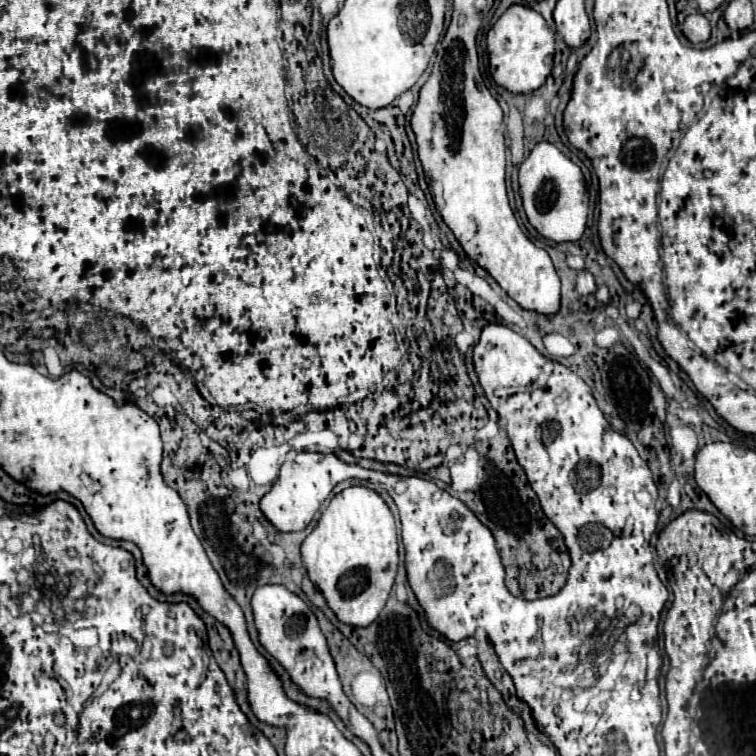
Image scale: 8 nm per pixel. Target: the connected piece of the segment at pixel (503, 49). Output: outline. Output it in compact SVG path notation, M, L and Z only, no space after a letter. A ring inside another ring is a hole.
M522 4L510 6L488 32L486 44L490 54L490 74L498 86L514 94L526 94L538 90L546 82L554 58L554 32L540 12Z

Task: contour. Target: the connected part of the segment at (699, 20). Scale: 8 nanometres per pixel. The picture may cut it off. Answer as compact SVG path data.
M690 14L682 26L682 32L692 44L706 42L710 38L710 22L704 14Z

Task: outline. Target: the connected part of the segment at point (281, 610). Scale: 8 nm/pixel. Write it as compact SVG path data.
M270 584L270 586L260 586L254 596L252 596L252 612L254 612L254 622L260 634L262 646L290 672L290 678L308 694L316 698L328 700L340 718L346 722L346 726L360 736L368 746L372 746L372 740L380 740L376 728L372 722L356 710L356 706L348 700L348 696L342 690L342 682L338 678L332 654L328 650L328 642L318 626L318 620L310 606L298 598L294 592L280 584Z

